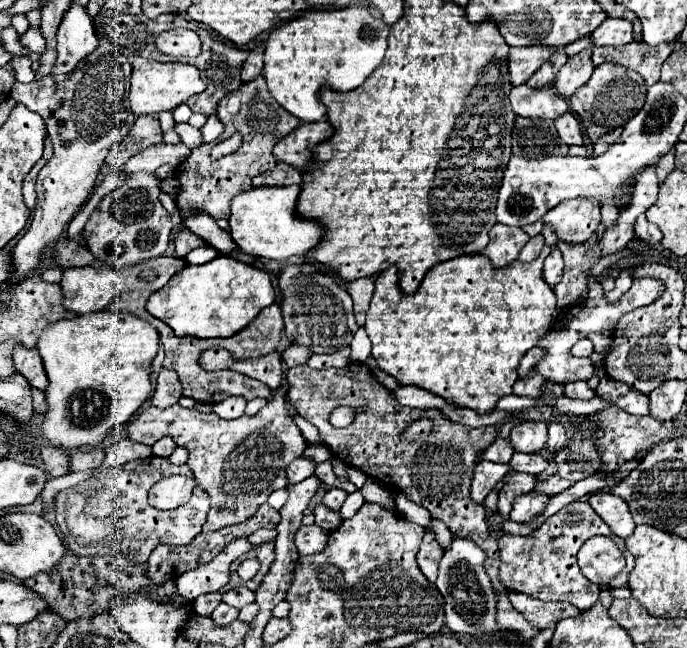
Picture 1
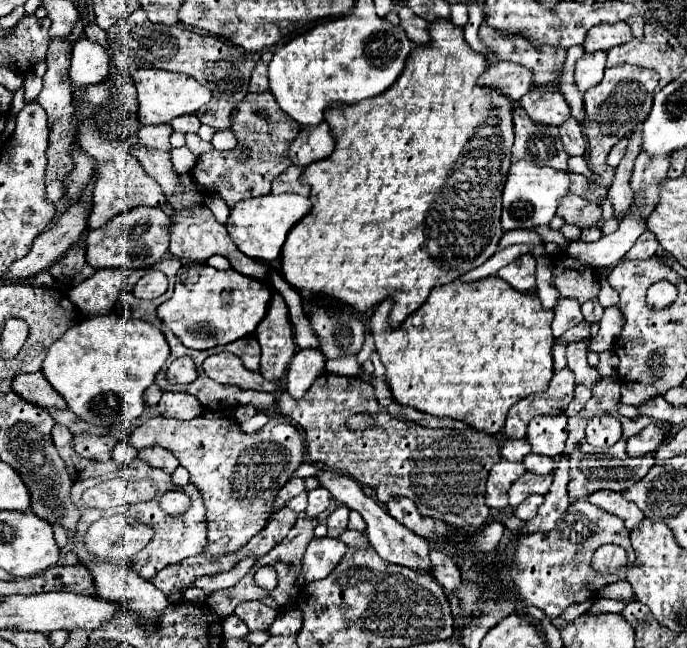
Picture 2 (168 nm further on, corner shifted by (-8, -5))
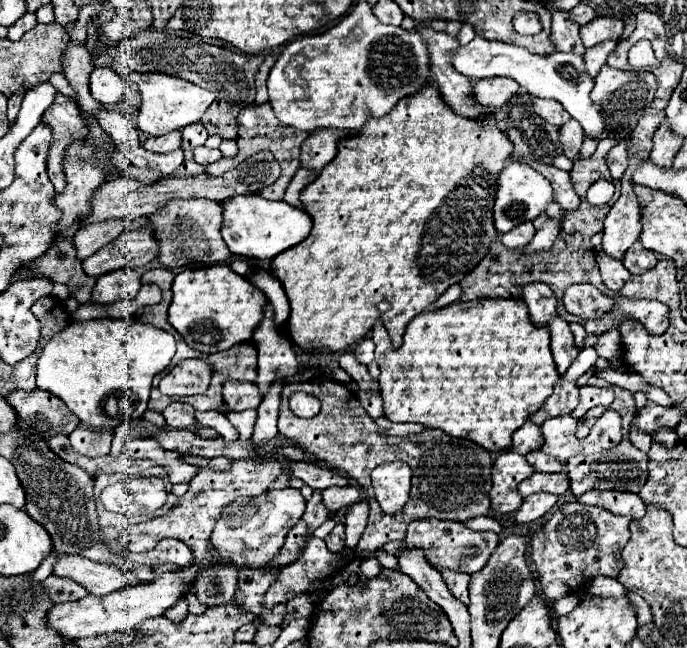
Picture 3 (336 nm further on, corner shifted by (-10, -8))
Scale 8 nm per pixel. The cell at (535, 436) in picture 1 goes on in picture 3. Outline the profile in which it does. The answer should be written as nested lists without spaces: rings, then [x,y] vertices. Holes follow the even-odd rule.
[[[569,414],[545,420],[541,426],[545,444],[541,446],[541,450],[545,454],[557,458],[559,462],[565,462],[575,454],[581,454],[583,440],[579,440],[575,436],[575,426],[577,426],[577,420],[571,418]]]

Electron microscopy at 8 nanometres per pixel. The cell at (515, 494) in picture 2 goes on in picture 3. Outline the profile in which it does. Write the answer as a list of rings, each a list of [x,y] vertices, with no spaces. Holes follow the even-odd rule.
[[[535,472],[531,478],[523,480],[519,484],[519,494],[523,498],[537,494],[537,492],[551,492],[551,494],[563,494],[569,488],[569,478],[565,474],[543,474]]]

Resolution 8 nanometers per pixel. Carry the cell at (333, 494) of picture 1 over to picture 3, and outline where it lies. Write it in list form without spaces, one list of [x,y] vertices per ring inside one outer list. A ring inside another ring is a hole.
[[[339,522],[333,530],[331,530],[331,534],[325,538],[325,544],[327,544],[327,548],[331,550],[331,552],[339,552],[343,546],[345,546],[345,526]]]

